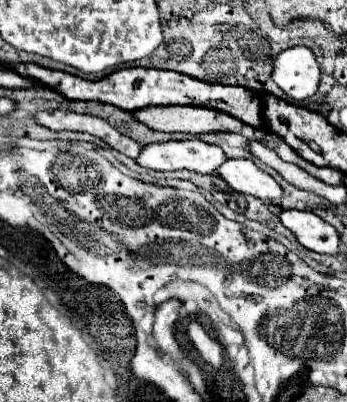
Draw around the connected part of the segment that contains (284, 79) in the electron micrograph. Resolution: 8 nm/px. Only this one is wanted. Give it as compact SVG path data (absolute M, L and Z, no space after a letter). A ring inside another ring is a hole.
M308 47L280 51L272 61L272 81L292 99L306 99L316 93L320 69Z

